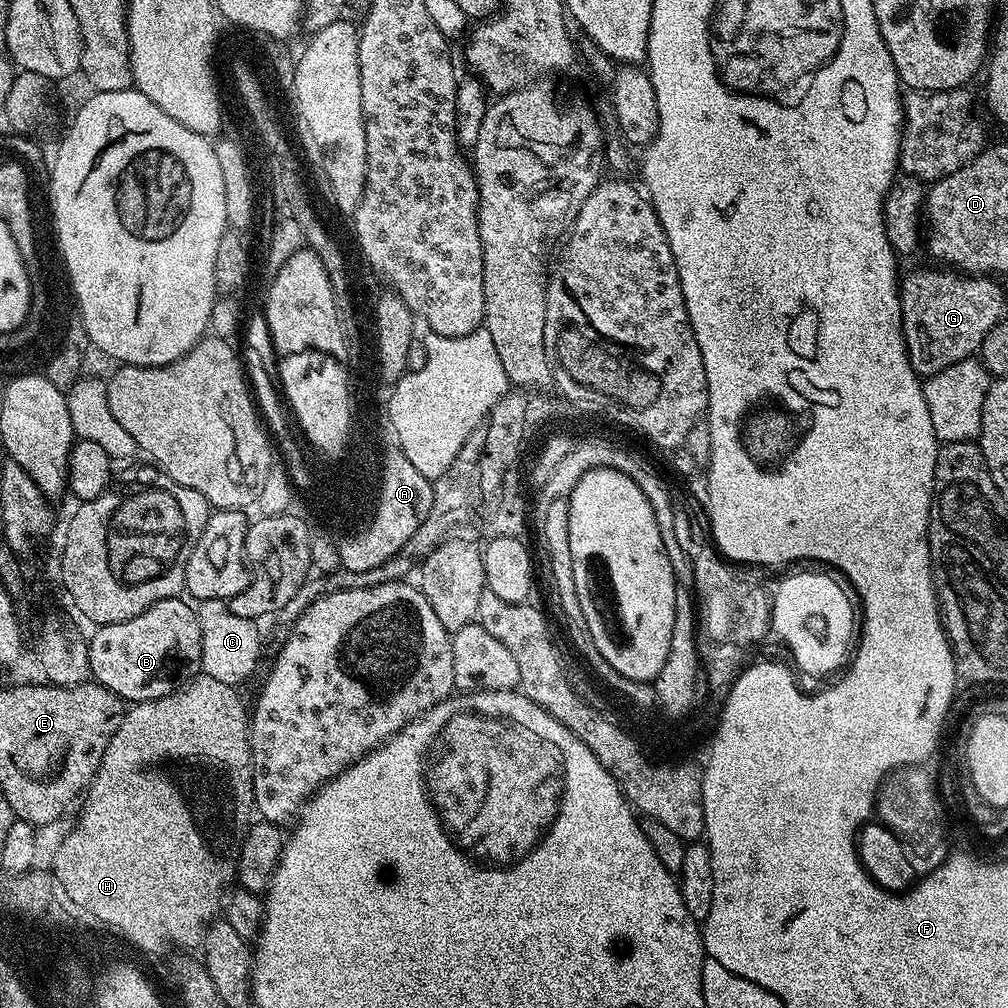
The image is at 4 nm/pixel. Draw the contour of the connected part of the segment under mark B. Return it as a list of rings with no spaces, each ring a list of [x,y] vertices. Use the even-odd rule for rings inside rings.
[[[187,599],[159,600],[134,618],[113,624],[101,624],[95,631],[88,640],[91,679],[106,686],[106,690],[114,690],[114,694],[121,696],[125,702],[169,696],[190,683],[194,677],[201,675],[202,630],[197,609]]]

